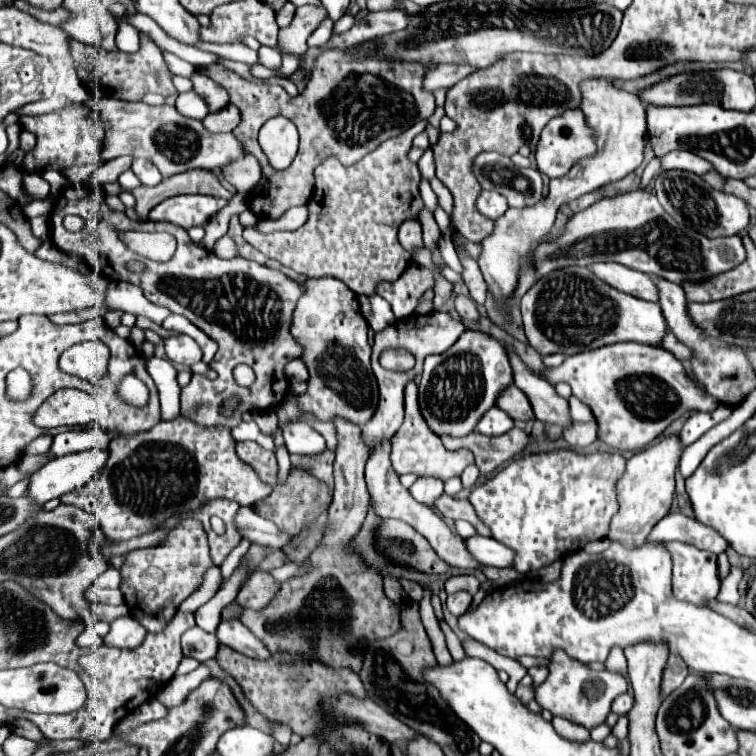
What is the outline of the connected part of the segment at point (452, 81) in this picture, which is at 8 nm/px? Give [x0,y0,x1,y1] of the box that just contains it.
[423,64,477,92]

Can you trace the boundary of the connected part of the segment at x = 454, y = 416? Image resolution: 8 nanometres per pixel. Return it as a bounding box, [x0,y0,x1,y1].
[419,328,513,436]

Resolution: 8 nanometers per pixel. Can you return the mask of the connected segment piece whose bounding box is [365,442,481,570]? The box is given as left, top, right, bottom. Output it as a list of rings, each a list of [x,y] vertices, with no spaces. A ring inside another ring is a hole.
[[[381,442],[381,446],[377,446],[377,450],[373,450],[373,454],[369,456],[367,460],[367,466],[365,466],[365,480],[367,480],[367,486],[369,486],[369,494],[371,494],[371,500],[373,500],[373,506],[375,506],[375,512],[377,516],[381,518],[397,518],[397,520],[403,520],[407,522],[409,526],[413,526],[419,534],[423,534],[429,544],[433,546],[433,550],[451,566],[459,566],[459,568],[465,568],[465,570],[471,570],[471,568],[481,568],[481,564],[469,554],[469,550],[465,548],[465,542],[461,536],[453,534],[443,518],[439,514],[435,514],[429,506],[425,504],[419,504],[411,494],[409,490],[399,482],[399,474],[393,470],[391,462],[389,462],[389,442]]]

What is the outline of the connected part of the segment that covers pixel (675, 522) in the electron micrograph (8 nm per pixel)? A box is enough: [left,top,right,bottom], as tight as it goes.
[647,512,729,554]

